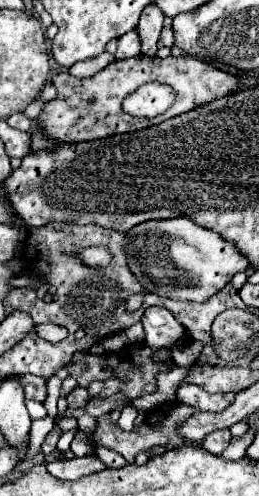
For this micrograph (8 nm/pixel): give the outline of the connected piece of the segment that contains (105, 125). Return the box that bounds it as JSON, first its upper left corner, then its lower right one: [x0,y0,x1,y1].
[38,56,240,142]

